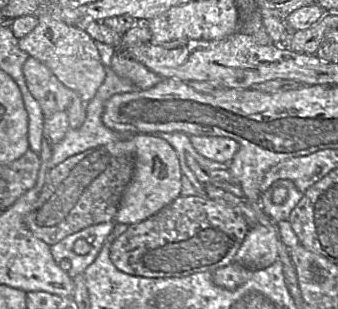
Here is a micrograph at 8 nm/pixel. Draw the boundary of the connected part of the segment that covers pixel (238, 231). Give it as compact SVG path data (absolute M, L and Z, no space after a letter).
M201 195L179 196L146 220L128 225L111 243L110 259L121 271L148 278L183 277L206 271L213 273L219 268L235 263L236 253L248 230L246 218L223 201Z

